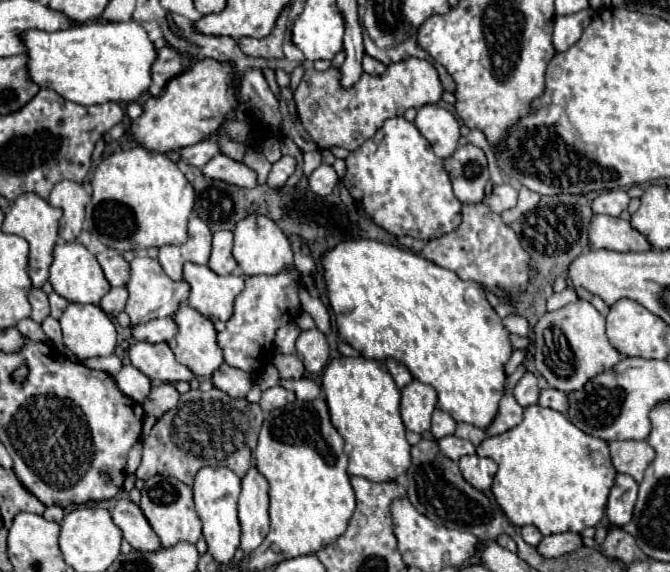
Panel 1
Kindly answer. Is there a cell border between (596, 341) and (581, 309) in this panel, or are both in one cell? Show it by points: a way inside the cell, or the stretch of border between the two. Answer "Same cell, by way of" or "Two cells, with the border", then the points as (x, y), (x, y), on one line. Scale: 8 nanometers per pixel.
Same cell, by way of (585, 326)

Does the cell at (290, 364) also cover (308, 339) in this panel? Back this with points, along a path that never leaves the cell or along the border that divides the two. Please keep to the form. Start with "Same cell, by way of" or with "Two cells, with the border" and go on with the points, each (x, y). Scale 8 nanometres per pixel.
Two cells, with the border (295, 353), (297, 355), (297, 358), (299, 358), (299, 360), (301, 360), (301, 362), (303, 362), (303, 364), (305, 365), (307, 375)

